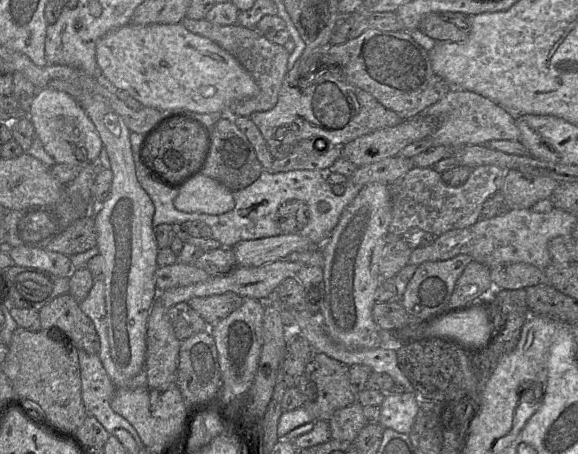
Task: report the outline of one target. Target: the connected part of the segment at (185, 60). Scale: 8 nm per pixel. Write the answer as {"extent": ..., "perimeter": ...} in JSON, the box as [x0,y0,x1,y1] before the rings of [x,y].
{"extent":[96,23,260,114],"perimeter":[[[181,23],[174,24],[149,24],[149,25],[135,25],[127,24],[118,29],[108,32],[101,37],[96,43],[96,60],[100,67],[103,76],[118,90],[122,90],[133,96],[144,107],[152,107],[163,112],[183,112],[190,111],[196,113],[223,113],[229,114],[229,107],[232,103],[254,97],[258,95],[260,89],[253,77],[247,70],[232,56],[229,52],[221,48],[217,43],[212,40],[194,34],[188,31]]]}

